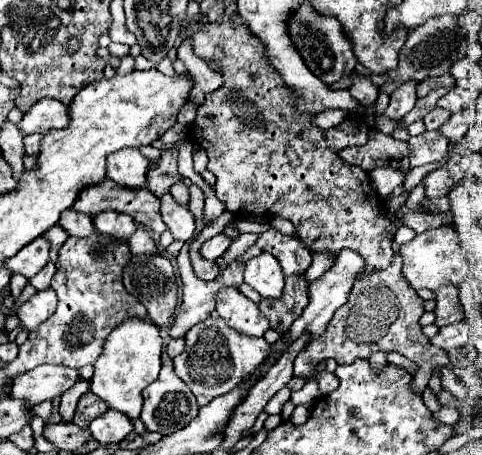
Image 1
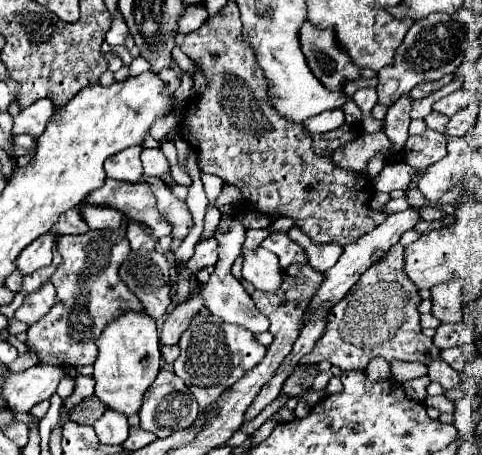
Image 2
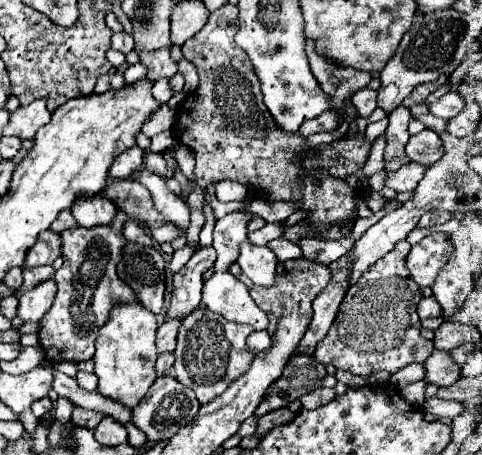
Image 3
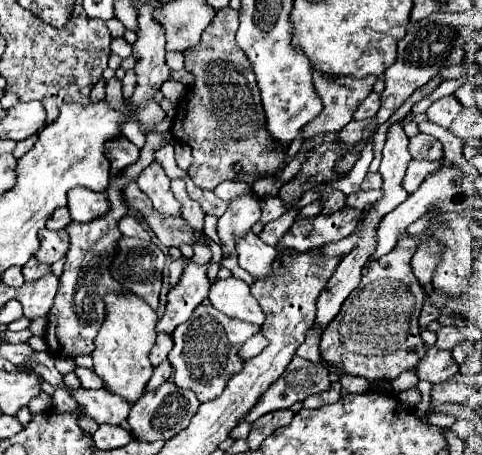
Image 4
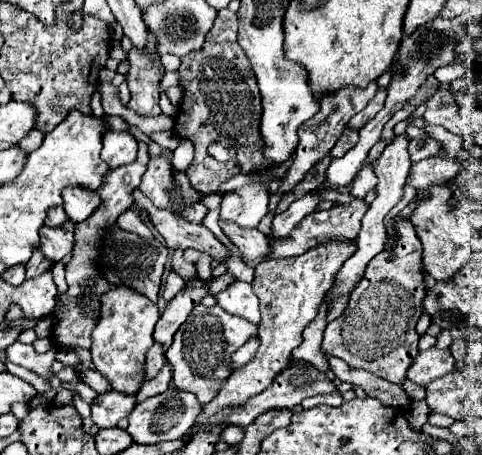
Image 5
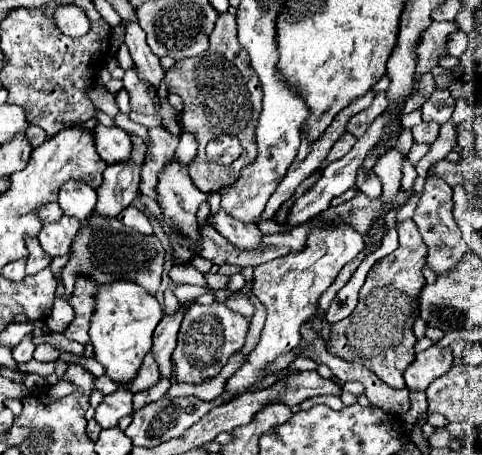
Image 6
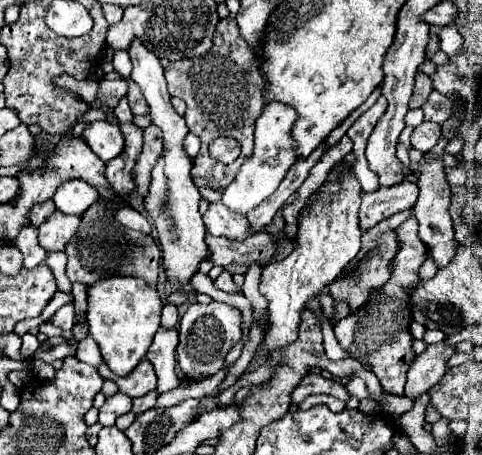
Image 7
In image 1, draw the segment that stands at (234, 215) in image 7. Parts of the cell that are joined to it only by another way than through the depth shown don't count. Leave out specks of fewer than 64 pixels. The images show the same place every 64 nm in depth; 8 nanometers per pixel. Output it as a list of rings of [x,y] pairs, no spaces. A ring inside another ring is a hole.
[[[262,252],[246,262],[244,282],[250,284],[260,296],[276,298],[284,288],[284,274],[278,260],[270,252]]]

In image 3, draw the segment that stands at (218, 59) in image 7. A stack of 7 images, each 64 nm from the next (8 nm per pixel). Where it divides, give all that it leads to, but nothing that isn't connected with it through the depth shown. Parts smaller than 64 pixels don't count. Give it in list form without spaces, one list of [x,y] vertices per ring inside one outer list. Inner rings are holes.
[[[222,6],[210,16],[208,24],[184,44],[182,54],[196,66],[200,84],[182,100],[172,134],[180,144],[194,150],[194,178],[198,186],[206,188],[220,180],[236,180],[260,190],[268,202],[298,202],[300,210],[308,212],[306,220],[316,224],[320,240],[340,240],[352,232],[358,216],[354,198],[360,190],[352,190],[344,180],[324,176],[324,172],[314,172],[308,180],[300,180],[298,154],[306,138],[298,132],[286,134],[276,128],[276,122],[262,102],[260,80],[246,52],[234,42],[238,32],[236,14],[236,6]],[[344,220],[348,220],[348,224],[342,224]]]

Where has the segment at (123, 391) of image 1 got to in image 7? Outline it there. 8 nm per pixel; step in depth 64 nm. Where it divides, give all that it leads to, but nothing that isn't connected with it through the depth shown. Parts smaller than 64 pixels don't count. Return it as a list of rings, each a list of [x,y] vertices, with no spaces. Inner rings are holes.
[[[112,276],[88,286],[88,324],[90,336],[98,342],[108,368],[126,376],[146,356],[152,338],[160,326],[162,300],[158,288],[134,276]]]

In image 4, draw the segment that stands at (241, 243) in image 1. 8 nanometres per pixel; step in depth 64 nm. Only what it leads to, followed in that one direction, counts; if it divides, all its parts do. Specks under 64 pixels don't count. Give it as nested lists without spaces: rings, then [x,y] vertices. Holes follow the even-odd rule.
[[[290,208],[288,212],[284,212],[278,220],[274,220],[274,222],[268,222],[266,226],[264,226],[264,230],[262,230],[262,234],[260,234],[260,238],[266,242],[266,244],[270,244],[270,246],[276,246],[278,244],[278,240],[288,232],[288,228],[294,224],[294,220],[296,220],[296,216],[298,216],[298,212],[300,210],[294,210],[294,208]]]

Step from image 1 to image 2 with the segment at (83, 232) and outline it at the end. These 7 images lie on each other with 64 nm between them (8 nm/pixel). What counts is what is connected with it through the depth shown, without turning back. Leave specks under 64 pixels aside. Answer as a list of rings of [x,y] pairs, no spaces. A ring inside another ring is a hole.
[[[68,210],[64,212],[58,222],[54,224],[54,232],[56,234],[80,234],[80,232],[88,232],[90,228],[84,224],[84,220],[80,220],[80,214],[76,210]]]

